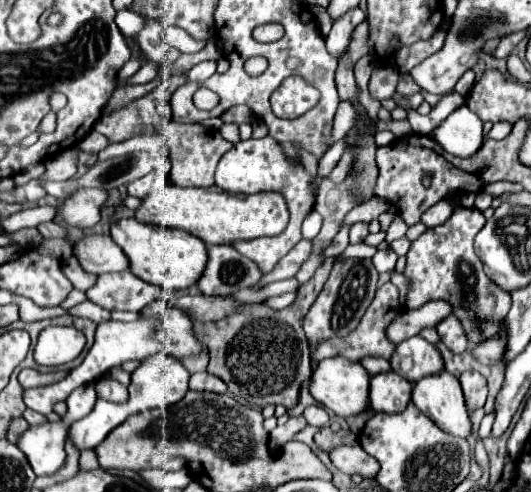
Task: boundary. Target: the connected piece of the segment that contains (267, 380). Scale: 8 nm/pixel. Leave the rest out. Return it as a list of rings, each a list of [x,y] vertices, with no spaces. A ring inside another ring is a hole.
[[[332,257],[324,259],[324,263],[318,267],[314,277],[298,287],[294,303],[286,309],[276,311],[276,309],[254,303],[254,305],[246,305],[246,309],[242,309],[242,313],[234,313],[234,317],[226,317],[226,321],[214,321],[214,325],[198,325],[196,321],[192,321],[194,337],[198,337],[198,341],[202,341],[202,345],[206,345],[210,349],[208,371],[214,373],[216,377],[220,377],[228,385],[228,391],[236,399],[242,399],[246,405],[258,405],[258,407],[284,405],[286,409],[292,409],[296,405],[302,381],[308,381],[312,375],[310,351],[308,351],[308,341],[306,341],[306,335],[302,329],[302,319],[304,319],[304,313],[310,309],[310,305],[316,301],[318,293],[322,291],[324,283],[330,275],[332,263],[334,263]]]

